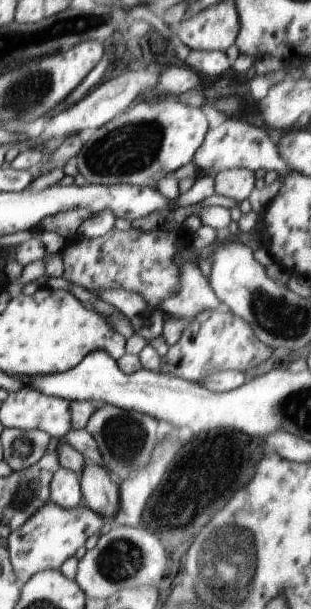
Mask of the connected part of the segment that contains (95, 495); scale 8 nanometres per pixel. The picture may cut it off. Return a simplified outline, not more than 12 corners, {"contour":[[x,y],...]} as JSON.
{"contour":[[86,462],[78,475],[84,506],[110,520],[118,482]]}

